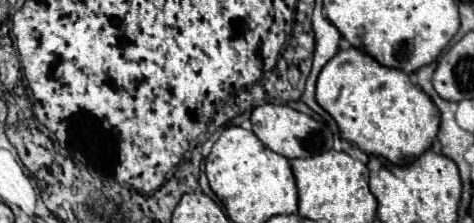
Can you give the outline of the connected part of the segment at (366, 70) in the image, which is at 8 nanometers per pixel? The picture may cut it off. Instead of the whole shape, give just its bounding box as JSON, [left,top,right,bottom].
[317,47,437,165]

